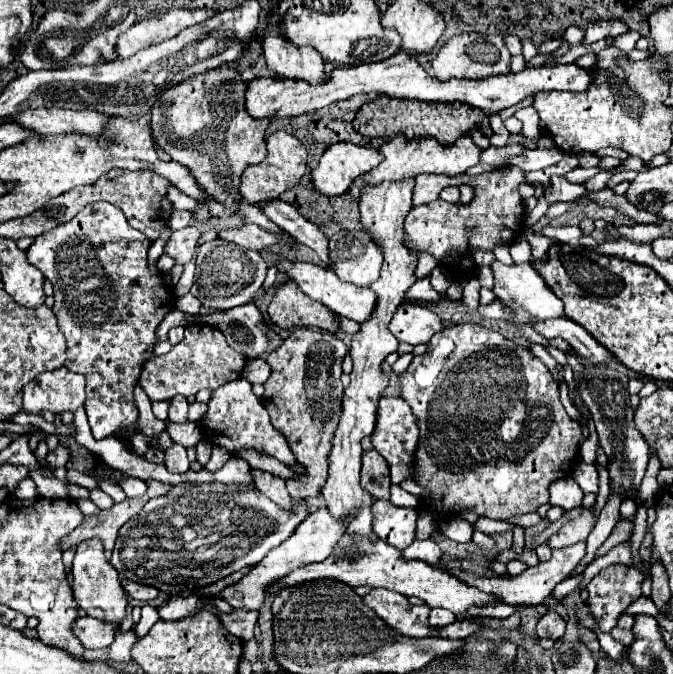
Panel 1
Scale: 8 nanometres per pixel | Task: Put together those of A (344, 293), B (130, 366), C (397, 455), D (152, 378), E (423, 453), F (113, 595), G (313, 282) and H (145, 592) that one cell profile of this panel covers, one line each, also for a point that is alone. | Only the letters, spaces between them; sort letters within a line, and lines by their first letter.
A G
B
C
D
E
F
H

